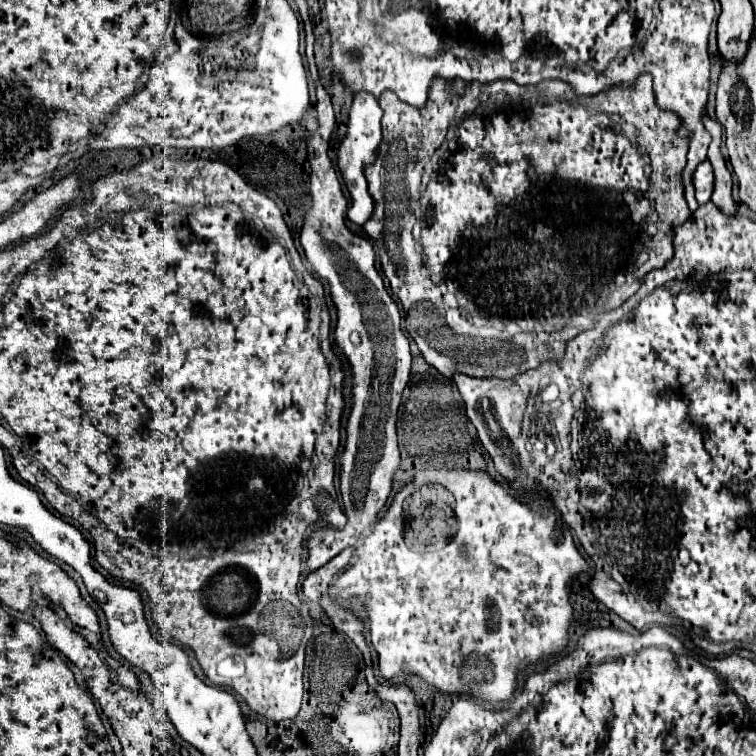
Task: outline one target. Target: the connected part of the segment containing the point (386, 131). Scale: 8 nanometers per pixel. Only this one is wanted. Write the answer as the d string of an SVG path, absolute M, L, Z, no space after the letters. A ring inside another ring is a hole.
M640 75L636 79L636 83L630 85L614 85L598 95L576 95L572 91L572 87L566 81L540 81L536 87L534 85L518 85L510 79L496 79L492 83L474 83L474 81L462 81L462 79L440 79L436 77L430 85L430 93L428 93L428 101L422 109L414 109L412 105L400 101L394 91L384 91L378 99L384 117L382 117L382 143L376 151L376 161L366 167L364 175L368 181L368 191L374 199L374 213L368 219L368 223L364 223L364 231L368 233L370 239L374 239L378 249L400 249L400 261L392 261L390 255L384 251L380 255L382 261L382 269L384 275L388 277L394 295L400 299L406 315L406 331L408 335L416 341L420 353L424 355L426 363L430 363L432 367L436 367L444 377L450 377L454 373L466 373L470 377L514 377L518 373L524 373L532 367L538 367L542 361L558 361L564 355L566 343L570 339L574 339L578 333L592 329L596 323L596 315L576 315L578 307L586 307L592 313L600 313L600 311L608 311L608 309L616 309L618 305L622 305L628 297L632 297L638 287L640 281L644 279L646 273L650 273L652 269L660 269L664 267L666 261L660 259L662 251L658 251L658 255L652 255L652 241L654 241L654 231L658 227L658 217L652 213L654 203L660 201L660 185L662 183L680 183L680 171L684 161L684 153L688 149L688 139L676 135L680 131L682 119L680 115L676 115L674 111L664 111L660 109L660 105L656 103L654 97L654 89L652 89L652 75ZM408 143L412 143L412 147L424 147L424 155L408 155ZM410 213L416 219L416 227L420 227L420 235L412 237L412 223L410 223ZM538 223L552 223L556 227L554 235L550 239L544 241L536 241L532 239L534 235L534 227ZM604 285L612 285L612 305L606 297L606 305L602 307L600 301L596 301L596 297L602 293L604 297ZM440 287L446 287L450 297L444 299L440 297ZM452 299L454 303L454 313L450 313L448 309L448 301Z

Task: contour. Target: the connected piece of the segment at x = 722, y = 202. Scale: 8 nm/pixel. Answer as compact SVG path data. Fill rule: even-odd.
M704 117L704 125L708 127L710 135L712 135L712 143L708 149L708 161L714 167L714 175L716 175L716 187L712 193L712 203L726 215L736 215L736 205L732 199L732 177L730 171L726 169L726 161L720 153L720 135L722 135L722 127L718 121L712 121L710 117Z

